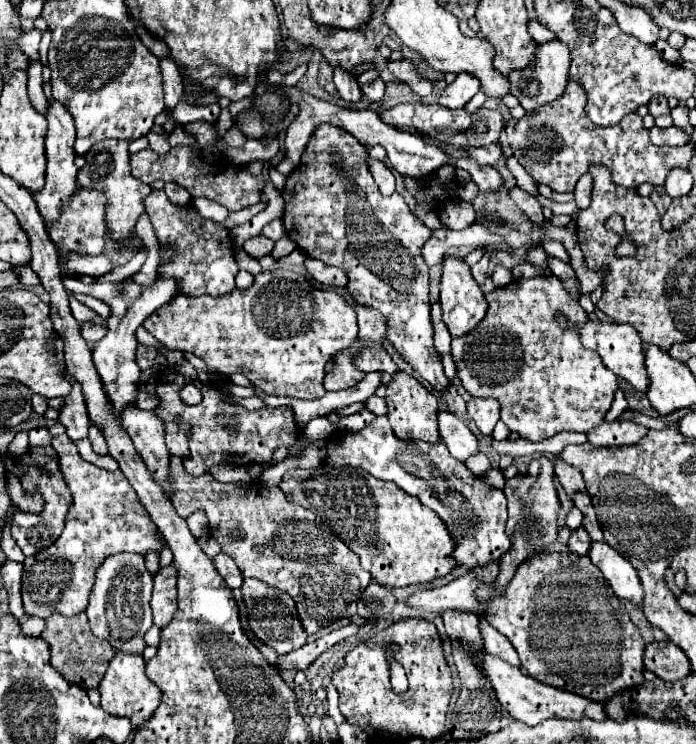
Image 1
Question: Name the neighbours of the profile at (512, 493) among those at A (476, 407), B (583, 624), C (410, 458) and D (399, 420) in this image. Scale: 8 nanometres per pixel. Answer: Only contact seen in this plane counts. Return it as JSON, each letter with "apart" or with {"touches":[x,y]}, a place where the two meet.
{"A":"apart","B":{"touches":[515,572]},"C":{"touches":[505,525]},"D":"apart"}

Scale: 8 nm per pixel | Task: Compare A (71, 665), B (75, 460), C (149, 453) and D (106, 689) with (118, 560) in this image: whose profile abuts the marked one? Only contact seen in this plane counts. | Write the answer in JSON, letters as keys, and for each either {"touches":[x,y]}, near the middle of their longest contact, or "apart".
{"A":{"touches":[95,634]},"B":{"touches":[101,563]},"C":"apart","D":{"touches":[128,652]}}

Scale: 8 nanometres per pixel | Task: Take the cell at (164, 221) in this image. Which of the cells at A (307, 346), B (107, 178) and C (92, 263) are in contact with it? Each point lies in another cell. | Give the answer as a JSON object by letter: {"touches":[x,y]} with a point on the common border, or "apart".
{"A":{"touches":[206,294]},"B":{"touches":[145,199]},"C":"apart"}

